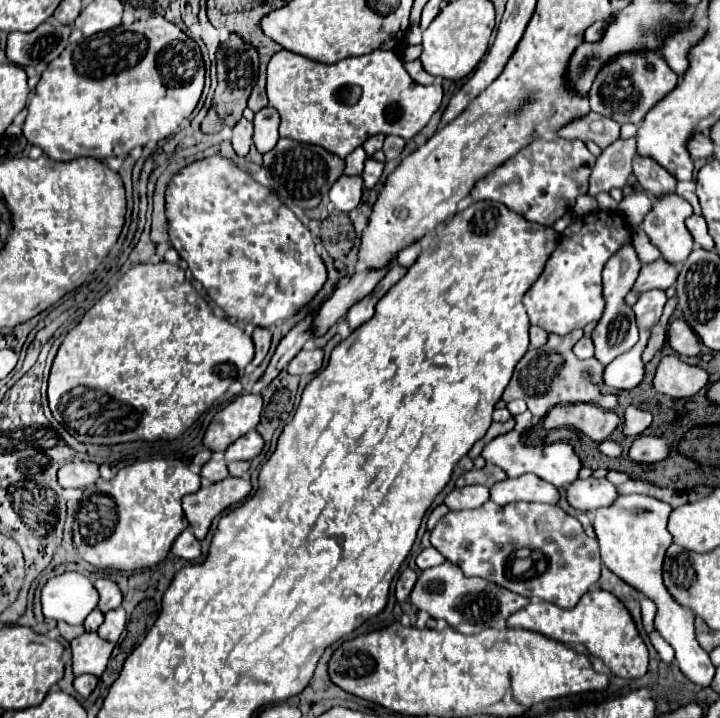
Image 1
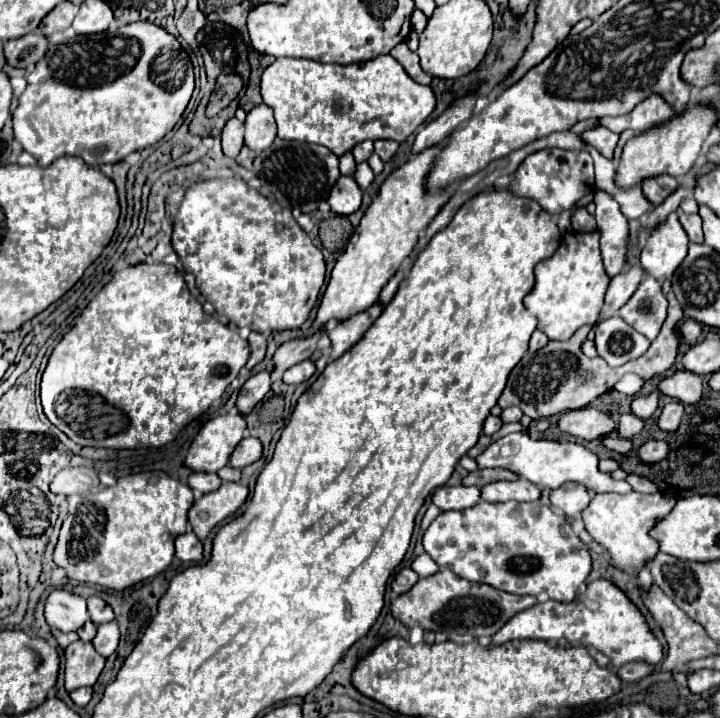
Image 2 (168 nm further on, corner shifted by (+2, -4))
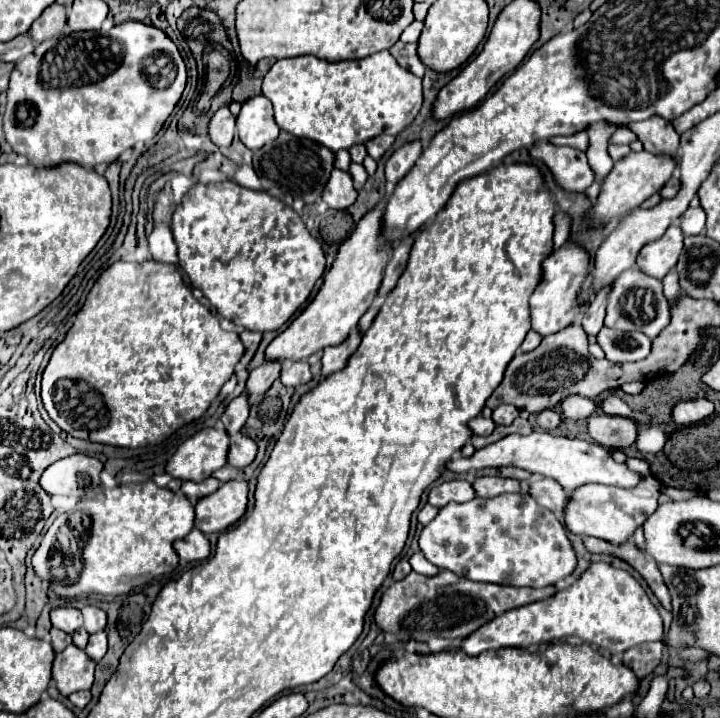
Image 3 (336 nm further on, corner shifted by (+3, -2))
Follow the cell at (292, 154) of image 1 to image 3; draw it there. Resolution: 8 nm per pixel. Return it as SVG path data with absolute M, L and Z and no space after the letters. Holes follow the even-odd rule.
M280 131L278 139L264 145L254 153L254 169L260 177L264 191L278 199L302 199L304 203L316 203L322 195L322 189L328 181L330 171L334 169L334 153L310 139L294 137L286 131Z

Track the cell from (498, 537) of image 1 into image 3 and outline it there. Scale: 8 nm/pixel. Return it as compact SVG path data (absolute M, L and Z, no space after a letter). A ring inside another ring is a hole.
M520 493L450 503L422 529L418 543L426 559L438 569L448 569L470 581L548 587L564 581L576 567L576 553L556 515L540 507L530 495Z

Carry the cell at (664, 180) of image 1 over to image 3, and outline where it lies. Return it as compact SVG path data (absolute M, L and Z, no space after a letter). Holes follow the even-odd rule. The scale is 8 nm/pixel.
M674 175L674 177L672 177L672 179L662 187L660 195L662 195L664 199L672 199L678 191L680 191L680 179L678 179L678 175Z

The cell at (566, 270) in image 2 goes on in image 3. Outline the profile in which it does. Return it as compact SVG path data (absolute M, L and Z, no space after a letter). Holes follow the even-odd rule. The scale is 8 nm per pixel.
M564 243L558 251L550 253L544 261L544 275L540 285L530 297L530 325L532 331L544 335L552 335L564 327L568 327L580 313L582 307L576 303L576 293L582 287L590 267L588 253L576 243Z

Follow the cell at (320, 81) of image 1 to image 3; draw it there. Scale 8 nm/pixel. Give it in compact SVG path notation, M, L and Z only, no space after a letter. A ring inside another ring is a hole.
M380 51L364 59L336 63L302 55L292 59L278 59L264 75L262 95L272 101L274 119L280 129L296 137L308 137L336 153L340 149L350 149L356 143L366 143L368 139L382 133L398 135L410 121L414 121L422 107L422 79L400 67L388 51Z

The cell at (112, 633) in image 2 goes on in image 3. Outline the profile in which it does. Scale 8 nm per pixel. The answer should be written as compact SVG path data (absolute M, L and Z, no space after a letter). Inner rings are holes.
M98 631L94 635L90 635L88 639L88 645L86 645L86 655L94 661L100 661L104 655L106 655L106 647L108 647L108 639L106 639L106 633L104 631Z

